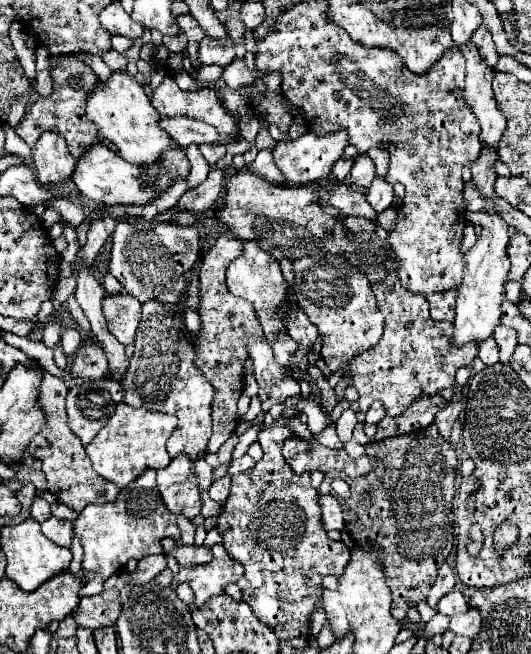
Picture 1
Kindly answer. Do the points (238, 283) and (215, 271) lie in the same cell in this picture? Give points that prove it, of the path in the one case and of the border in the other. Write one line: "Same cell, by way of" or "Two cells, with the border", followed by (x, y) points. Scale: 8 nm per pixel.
Two cells, with the border (244, 242), (243, 255), (235, 259), (227, 269), (226, 284), (233, 295), (247, 300), (252, 305), (258, 318)

